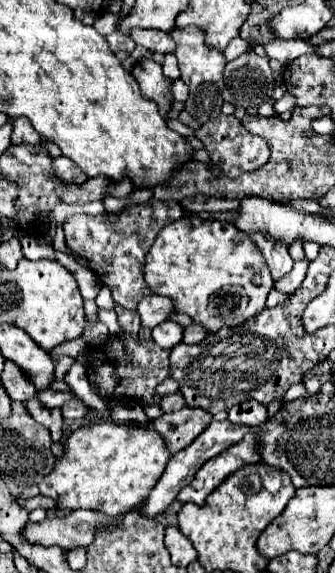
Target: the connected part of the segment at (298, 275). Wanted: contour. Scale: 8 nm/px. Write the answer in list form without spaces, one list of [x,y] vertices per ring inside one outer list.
[[[307,258],[295,262],[293,270],[291,270],[287,276],[283,276],[281,280],[275,282],[275,290],[277,290],[277,292],[283,292],[283,294],[293,294],[293,292],[299,288],[299,284],[303,282],[303,276],[305,276],[305,272],[307,272],[307,262],[309,262]]]

